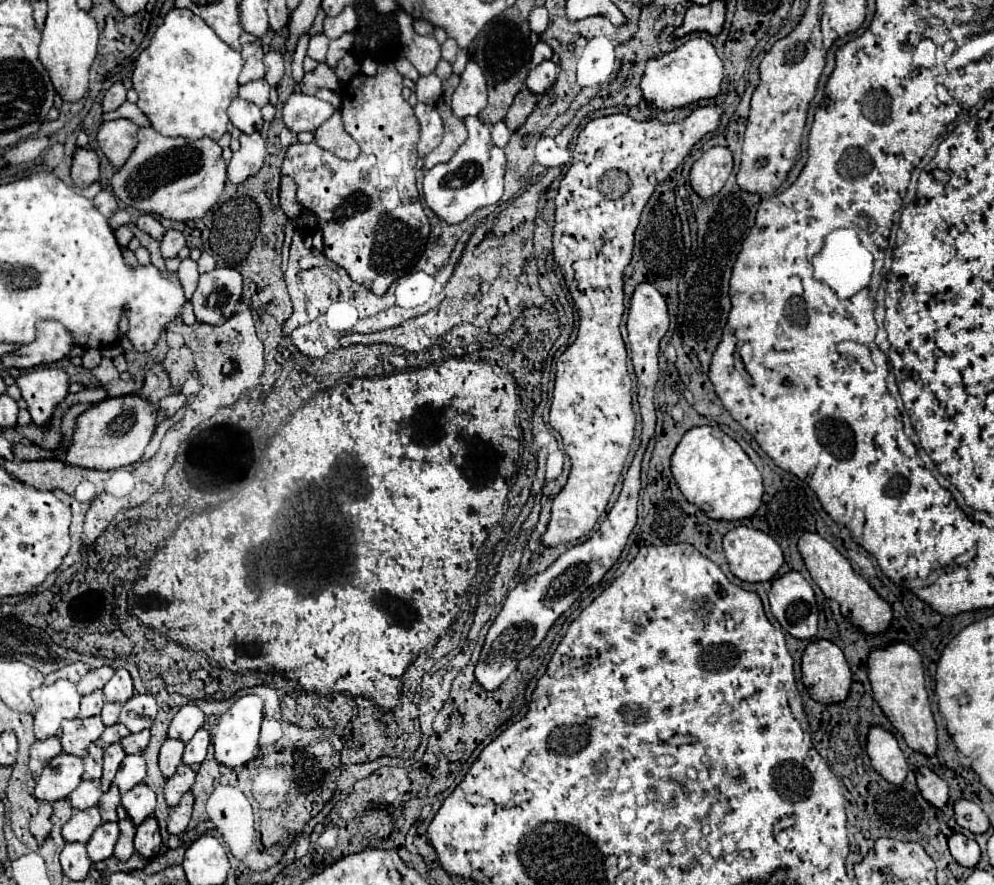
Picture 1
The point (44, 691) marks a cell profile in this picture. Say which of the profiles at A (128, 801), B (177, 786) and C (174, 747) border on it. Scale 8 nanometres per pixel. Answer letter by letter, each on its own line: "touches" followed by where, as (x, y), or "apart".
A: apart
B: apart
C: apart

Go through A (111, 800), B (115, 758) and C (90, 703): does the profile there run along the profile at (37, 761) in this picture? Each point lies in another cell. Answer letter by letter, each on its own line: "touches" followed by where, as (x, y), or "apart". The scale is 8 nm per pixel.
A: apart
B: apart
C: apart

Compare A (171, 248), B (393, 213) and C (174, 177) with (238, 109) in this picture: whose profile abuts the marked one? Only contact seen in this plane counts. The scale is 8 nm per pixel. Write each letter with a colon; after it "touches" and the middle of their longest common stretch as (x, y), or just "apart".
A: apart
B: apart
C: apart

